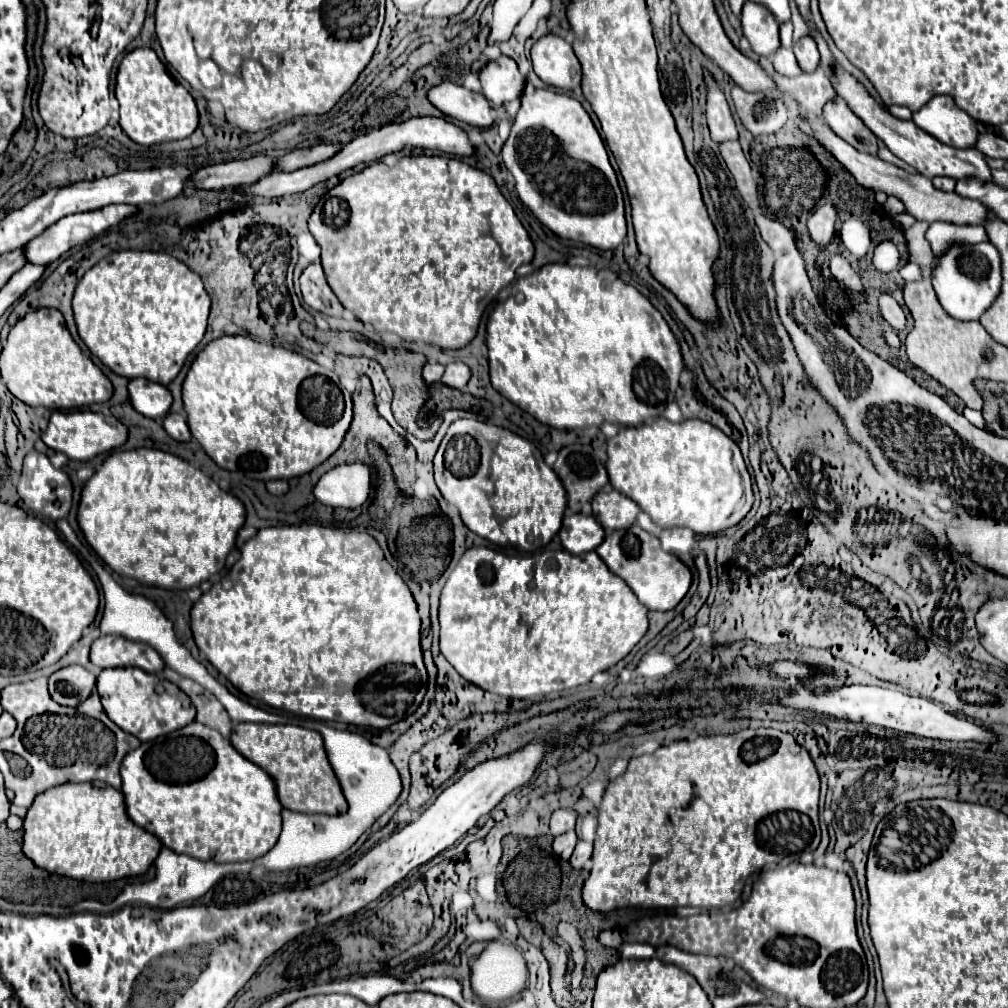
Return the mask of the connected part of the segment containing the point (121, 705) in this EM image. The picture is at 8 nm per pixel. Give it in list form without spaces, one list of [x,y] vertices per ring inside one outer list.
[[[108,668],[100,672],[96,686],[100,686],[100,700],[110,720],[114,720],[114,724],[118,724],[124,732],[130,732],[138,740],[146,742],[154,740],[154,736],[170,734],[194,722],[196,716],[194,704],[182,690],[166,682],[164,692],[156,694],[154,692],[156,684],[160,684],[160,678],[156,674],[142,672],[140,668]]]

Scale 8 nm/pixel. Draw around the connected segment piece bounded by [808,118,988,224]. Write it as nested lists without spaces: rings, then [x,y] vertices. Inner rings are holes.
[[[810,118],[808,126],[812,130],[812,136],[822,142],[822,146],[842,164],[848,168],[848,172],[856,178],[856,182],[864,188],[870,188],[874,192],[884,192],[888,196],[896,196],[904,202],[906,212],[912,214],[916,220],[924,220],[924,222],[952,222],[952,224],[982,224],[988,218],[988,208],[984,204],[980,204],[978,200],[970,200],[970,198],[962,198],[954,192],[942,192],[938,188],[932,186],[932,182],[926,176],[920,174],[908,174],[906,170],[888,164],[884,160],[880,160],[878,156],[872,154],[860,154],[856,148],[852,148],[848,142],[844,142],[842,138],[838,138],[828,126],[824,126],[820,120]]]

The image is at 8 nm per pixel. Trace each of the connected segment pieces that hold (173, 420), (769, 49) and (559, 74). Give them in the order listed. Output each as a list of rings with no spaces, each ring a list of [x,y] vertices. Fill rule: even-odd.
[[[166,414],[166,418],[164,418],[164,428],[166,428],[166,432],[174,438],[174,440],[178,440],[178,442],[188,442],[190,438],[192,438],[192,434],[190,434],[190,428],[188,428],[188,424],[186,424],[186,420],[180,416],[180,414]]]
[[[746,2],[742,8],[742,30],[758,56],[772,56],[780,48],[778,22],[756,2]]]
[[[548,34],[532,46],[534,72],[542,82],[562,90],[574,90],[580,86],[582,68],[572,46],[560,36]]]

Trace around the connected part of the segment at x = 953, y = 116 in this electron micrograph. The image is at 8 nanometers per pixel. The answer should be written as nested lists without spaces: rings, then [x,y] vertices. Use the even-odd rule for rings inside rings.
[[[934,96],[914,114],[914,122],[934,138],[956,148],[970,148],[978,138],[976,120],[966,116],[950,96]]]

